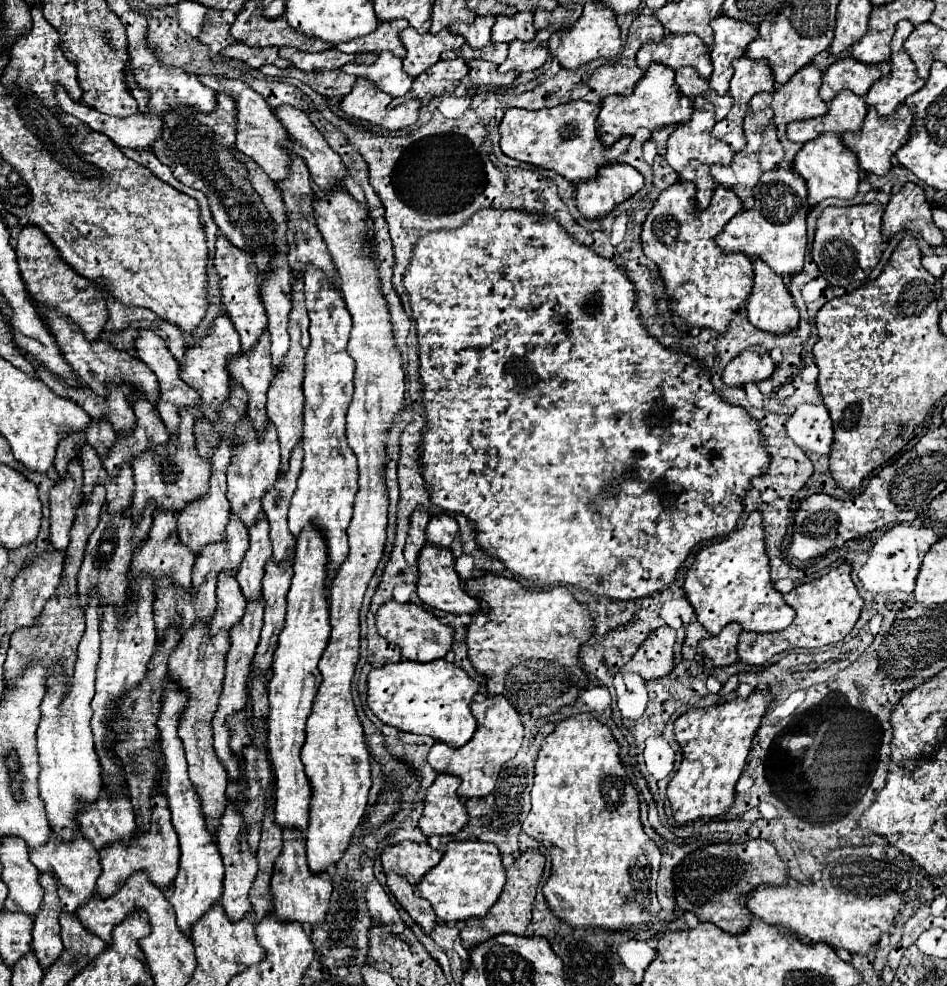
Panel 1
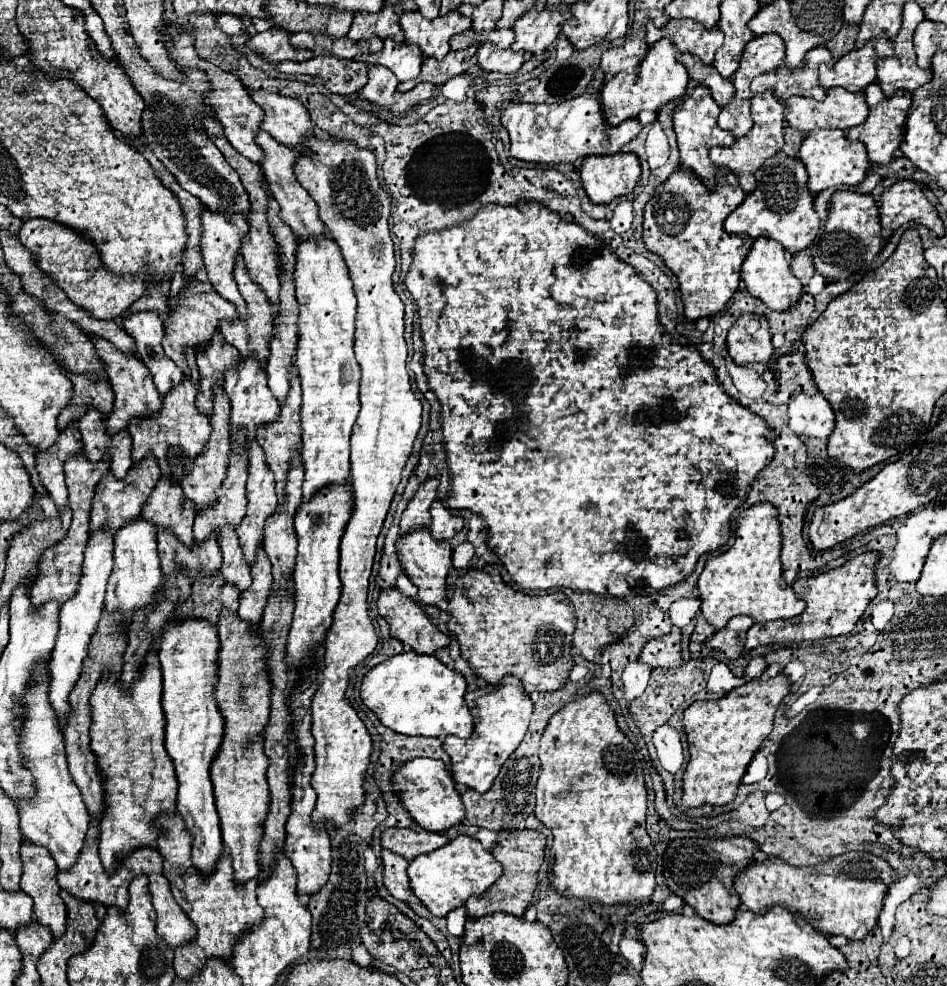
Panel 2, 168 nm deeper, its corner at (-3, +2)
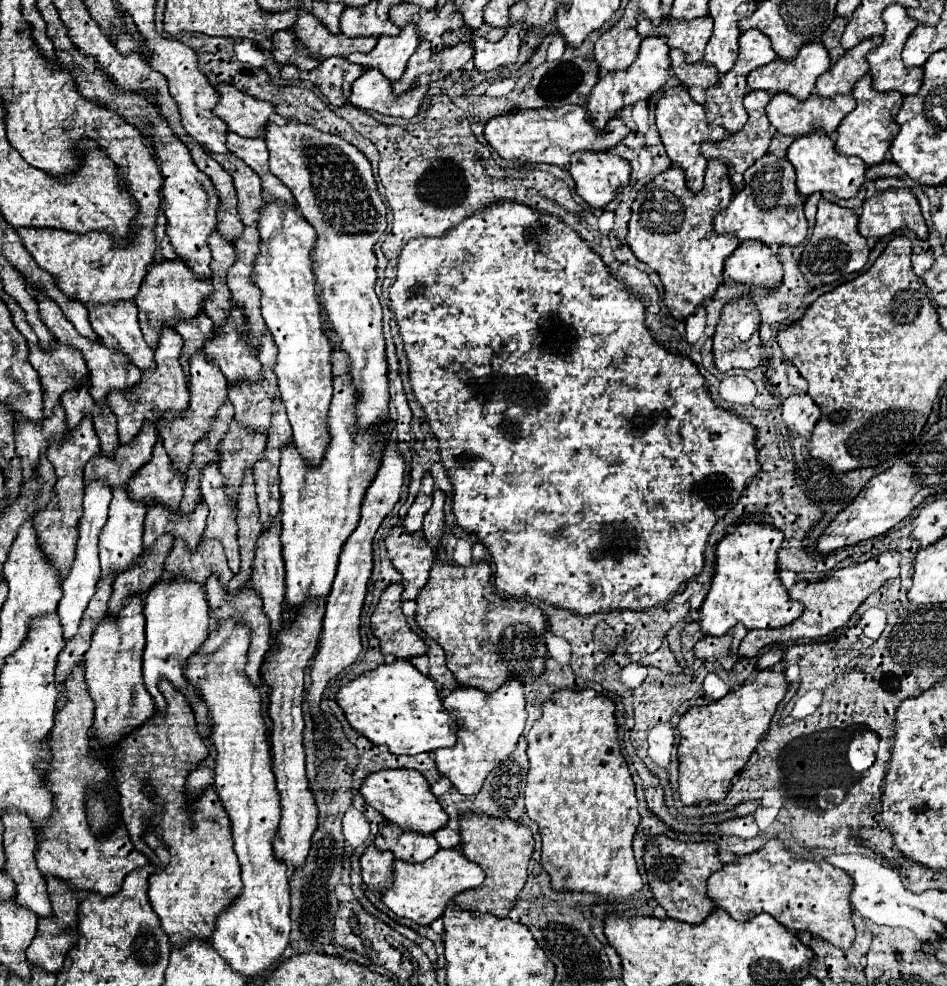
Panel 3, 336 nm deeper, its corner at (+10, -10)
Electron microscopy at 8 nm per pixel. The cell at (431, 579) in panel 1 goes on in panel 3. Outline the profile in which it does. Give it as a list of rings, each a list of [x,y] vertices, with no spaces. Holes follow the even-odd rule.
[[[395,526],[385,538],[385,548],[395,570],[403,576],[403,600],[417,600],[417,594],[429,580],[435,552],[423,538],[423,532],[405,532]]]

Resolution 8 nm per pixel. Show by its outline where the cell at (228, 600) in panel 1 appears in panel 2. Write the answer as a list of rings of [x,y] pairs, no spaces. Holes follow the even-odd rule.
[[[224,526],[218,536],[218,544],[222,550],[222,568],[220,568],[222,578],[228,584],[238,586],[240,590],[246,590],[252,582],[250,566],[242,554],[242,548],[238,544],[238,536],[236,536],[234,528]]]

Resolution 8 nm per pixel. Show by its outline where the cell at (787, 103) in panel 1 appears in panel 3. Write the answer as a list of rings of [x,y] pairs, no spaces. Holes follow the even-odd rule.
[[[811,42],[811,44],[805,44],[799,50],[797,58],[791,60],[791,62],[783,62],[783,60],[777,58],[771,64],[753,70],[747,76],[747,88],[749,90],[765,90],[769,94],[779,94],[779,92],[793,94],[797,100],[803,102],[803,100],[807,100],[813,94],[813,86],[815,86],[817,76],[825,74],[829,68],[831,68],[831,62],[829,62],[829,54],[827,54],[825,46],[819,44],[819,42]]]

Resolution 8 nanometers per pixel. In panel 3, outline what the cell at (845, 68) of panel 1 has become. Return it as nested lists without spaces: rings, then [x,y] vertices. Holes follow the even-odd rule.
[[[869,38],[861,42],[859,46],[851,48],[841,56],[825,74],[821,74],[815,82],[815,94],[823,98],[833,98],[837,94],[849,94],[859,78],[863,78],[869,72],[867,54],[871,48],[875,48],[881,42],[881,38]]]

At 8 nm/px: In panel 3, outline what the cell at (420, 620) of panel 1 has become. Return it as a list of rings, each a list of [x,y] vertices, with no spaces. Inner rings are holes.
[[[391,584],[379,598],[379,604],[371,616],[371,632],[375,638],[379,638],[379,646],[383,654],[393,654],[395,658],[413,658],[413,656],[421,656],[427,652],[427,644],[409,628],[403,612],[401,612],[401,592],[403,586],[401,584]]]

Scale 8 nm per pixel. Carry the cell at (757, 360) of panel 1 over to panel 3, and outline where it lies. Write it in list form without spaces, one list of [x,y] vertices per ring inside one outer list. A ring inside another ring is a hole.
[[[737,300],[723,308],[721,320],[713,334],[713,360],[719,372],[735,368],[753,370],[761,362],[761,340],[759,340],[759,310],[749,300]]]

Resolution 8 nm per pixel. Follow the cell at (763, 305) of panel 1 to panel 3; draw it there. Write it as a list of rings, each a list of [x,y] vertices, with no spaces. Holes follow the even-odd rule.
[[[745,240],[725,260],[725,274],[737,284],[761,286],[773,292],[781,284],[783,268],[771,248],[765,248],[757,240]]]

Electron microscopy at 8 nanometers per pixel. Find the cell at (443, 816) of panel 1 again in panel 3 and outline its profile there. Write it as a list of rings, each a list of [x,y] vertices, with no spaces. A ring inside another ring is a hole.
[[[379,770],[365,778],[361,786],[361,794],[369,806],[373,806],[385,820],[397,824],[399,828],[411,832],[433,834],[439,828],[447,826],[447,812],[437,802],[435,794],[431,792],[429,782],[421,776],[421,772],[413,770]]]

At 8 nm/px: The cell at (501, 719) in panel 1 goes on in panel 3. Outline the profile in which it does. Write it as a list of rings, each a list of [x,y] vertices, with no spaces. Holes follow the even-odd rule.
[[[511,680],[491,694],[475,688],[457,688],[443,698],[443,706],[455,716],[459,732],[457,744],[453,748],[435,750],[435,764],[441,776],[449,778],[461,794],[477,794],[487,774],[515,750],[515,744],[525,728],[527,710],[523,698],[523,684]]]

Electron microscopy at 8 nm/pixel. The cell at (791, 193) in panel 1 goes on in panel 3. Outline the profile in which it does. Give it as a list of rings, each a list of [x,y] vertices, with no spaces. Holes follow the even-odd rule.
[[[765,154],[745,170],[745,188],[733,196],[731,204],[713,220],[717,234],[733,234],[739,240],[753,238],[765,246],[799,246],[807,236],[803,200],[795,188],[795,170],[787,158]]]

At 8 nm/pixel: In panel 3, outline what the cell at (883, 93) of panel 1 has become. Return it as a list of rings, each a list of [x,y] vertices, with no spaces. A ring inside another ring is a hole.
[[[893,4],[889,8],[885,8],[883,12],[883,22],[887,26],[885,34],[883,34],[883,42],[879,48],[871,50],[867,54],[867,62],[869,62],[869,74],[873,78],[873,88],[877,92],[901,92],[903,96],[907,94],[915,94],[921,88],[923,82],[923,70],[921,68],[905,68],[903,60],[901,60],[901,50],[905,46],[905,40],[909,38],[909,34],[913,32],[913,28],[917,26],[917,20],[909,18],[905,8],[901,8],[899,4]]]

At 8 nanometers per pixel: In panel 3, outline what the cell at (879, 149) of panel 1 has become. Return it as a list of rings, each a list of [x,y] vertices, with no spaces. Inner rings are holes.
[[[867,74],[865,78],[861,78],[855,88],[853,88],[853,98],[857,100],[857,108],[853,112],[849,112],[839,128],[837,128],[837,152],[839,154],[851,154],[851,156],[859,156],[867,166],[875,166],[881,164],[887,156],[887,150],[893,142],[893,138],[897,136],[897,124],[895,124],[895,116],[903,104],[903,96],[899,92],[887,92],[881,94],[877,90],[873,90],[871,86],[871,76]]]

